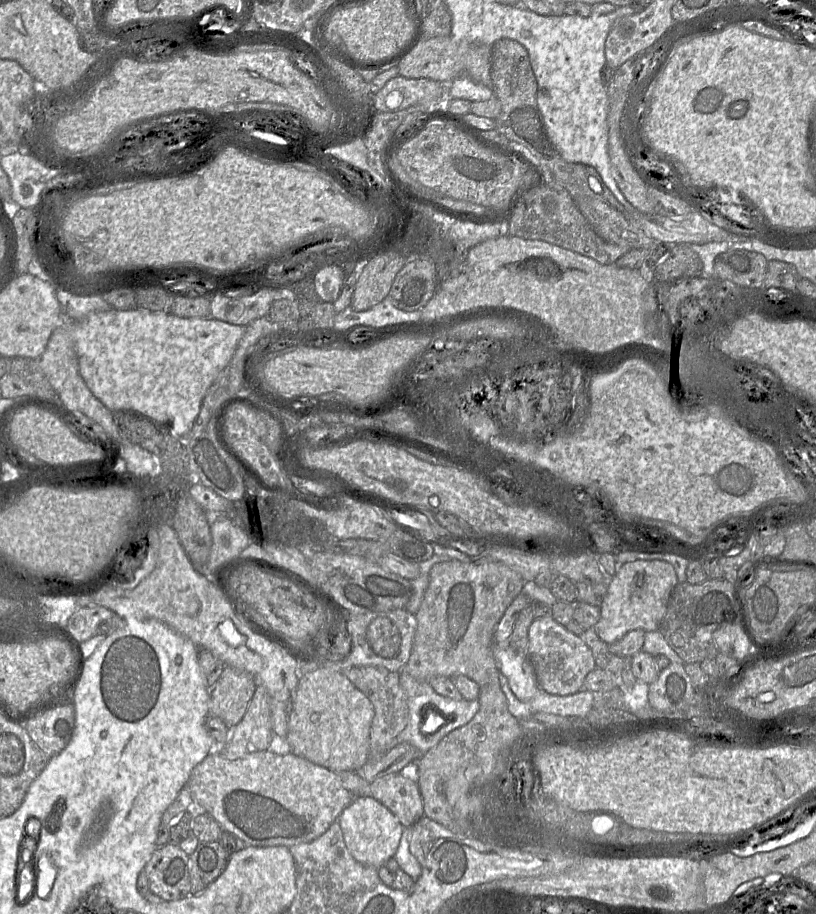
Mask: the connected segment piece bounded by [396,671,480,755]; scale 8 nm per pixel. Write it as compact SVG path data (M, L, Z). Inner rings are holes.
M407 672L398 673L400 685L406 693L408 703L408 723L396 737L396 745L402 742L409 743L423 755L450 732L471 721L480 708L478 699L453 700L438 694L427 681L420 681Z

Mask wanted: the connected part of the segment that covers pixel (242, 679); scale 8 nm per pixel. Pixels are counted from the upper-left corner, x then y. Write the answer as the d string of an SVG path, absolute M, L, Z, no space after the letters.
M225 666L210 690L210 713L234 728L245 715L256 689L254 676L246 671Z

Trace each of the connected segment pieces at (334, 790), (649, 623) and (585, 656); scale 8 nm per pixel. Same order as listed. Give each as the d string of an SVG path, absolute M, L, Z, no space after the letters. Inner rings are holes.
M269 750L259 751L247 754L237 759L228 759L223 755L209 754L201 763L199 763L191 772L187 782L188 789L196 808L205 811L211 815L222 827L223 831L232 833L234 836L242 839L247 846L287 846L310 842L322 835L332 823L336 822L342 811L353 801L354 797L350 791L344 788L340 775L326 767L314 764L313 762L298 756L294 753L276 754Z
M636 560L625 563L608 580L607 594L600 606L600 619L593 627L594 631L609 645L631 630L658 630L666 615L670 596L678 583L673 565L666 561Z
M551 615L531 623L526 656L535 669L538 687L552 695L564 696L580 691L587 674L596 668L594 656L582 638L568 631Z

